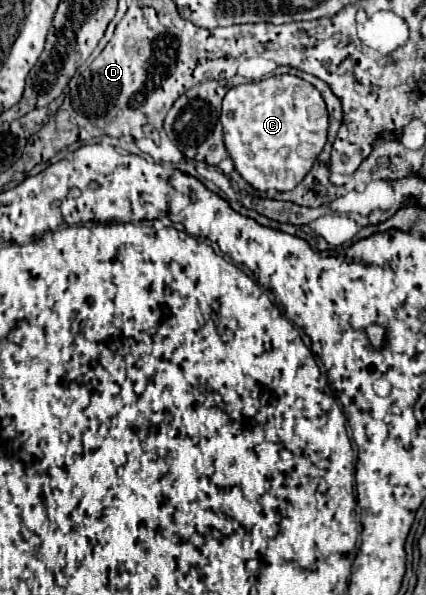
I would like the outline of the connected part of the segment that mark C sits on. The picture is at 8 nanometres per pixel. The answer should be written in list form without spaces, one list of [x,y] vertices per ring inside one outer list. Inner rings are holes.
[[[290,74],[270,76],[260,82],[250,82],[250,84],[240,84],[230,88],[228,94],[224,96],[220,122],[224,126],[226,150],[238,174],[252,188],[260,192],[268,192],[268,190],[286,192],[296,188],[304,180],[304,176],[310,172],[318,154],[322,152],[326,144],[326,132],[328,132],[328,112],[320,92],[306,80]]]

